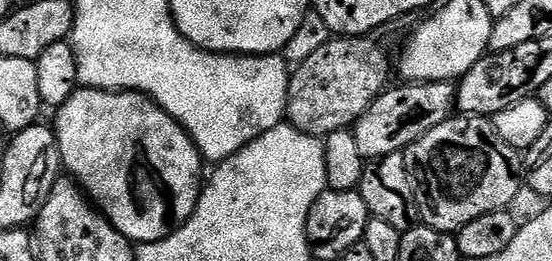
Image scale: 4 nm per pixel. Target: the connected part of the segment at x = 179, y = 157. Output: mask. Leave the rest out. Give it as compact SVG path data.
M82 86L72 92L56 114L58 117L52 121L52 127L58 139L63 169L78 181L98 211L130 243L142 245L160 241L185 223L196 210L204 184L204 161L194 140L150 97L138 92Z

